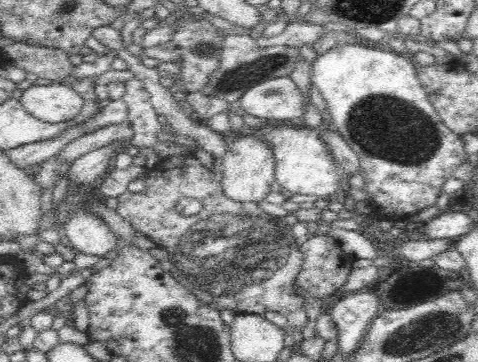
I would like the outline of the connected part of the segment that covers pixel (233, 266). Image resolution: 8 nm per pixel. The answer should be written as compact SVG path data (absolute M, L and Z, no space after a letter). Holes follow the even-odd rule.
M192 155L160 161L149 170L142 192L126 192L117 197L119 205L116 212L154 241L157 247L166 249L173 265L170 274L200 302L216 310L232 310L236 314L262 316L266 312L279 313L288 320L288 327L303 330L310 323L305 297L297 293L295 286L298 287L304 260L292 235L292 226L284 223L283 218L275 218L259 210L253 201L242 203L226 199L223 177L221 169L210 170ZM185 197L192 197L202 204L199 213L184 215L176 210L176 204Z

